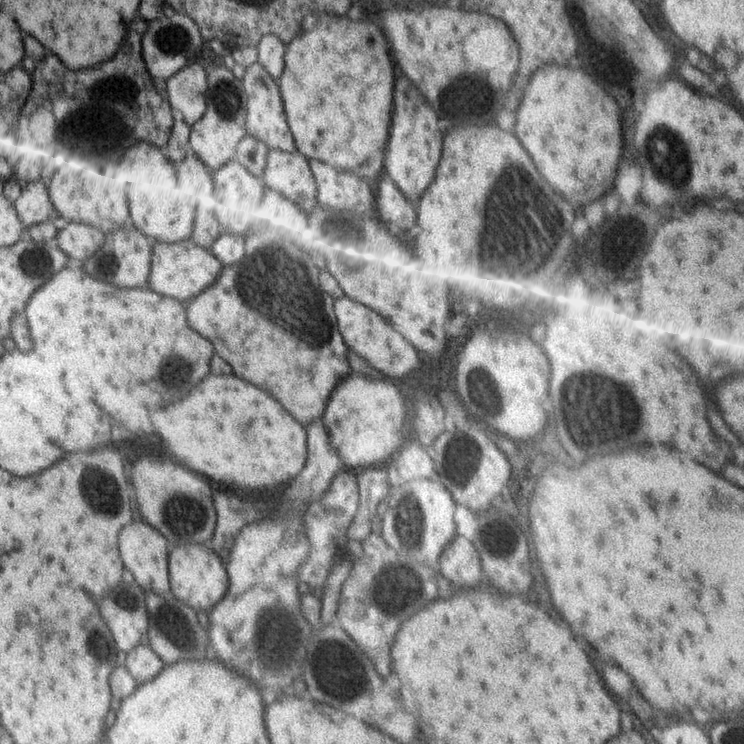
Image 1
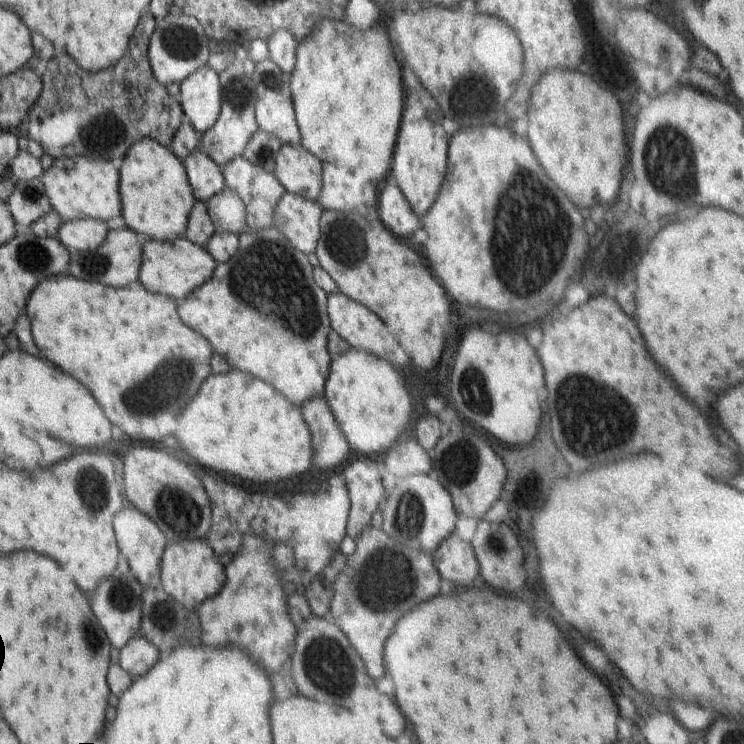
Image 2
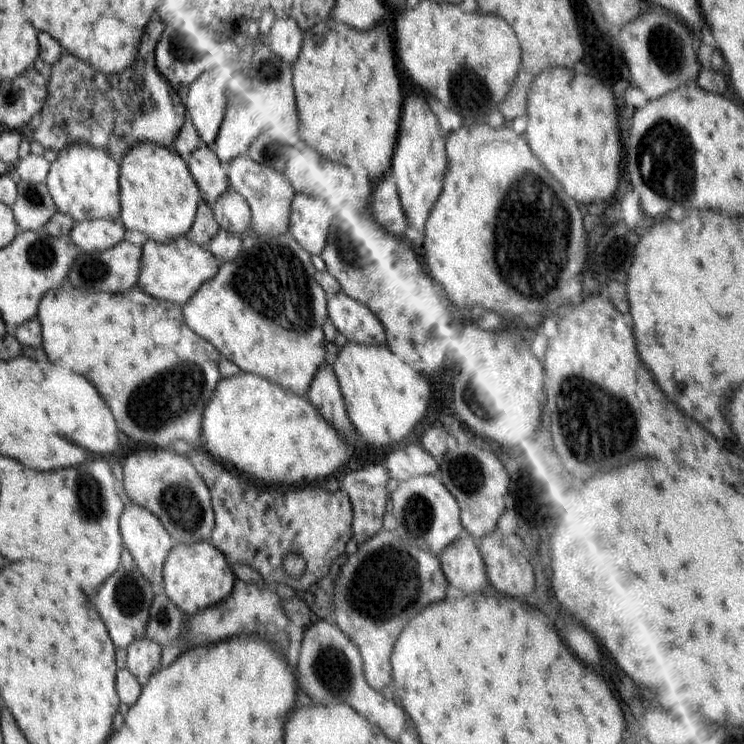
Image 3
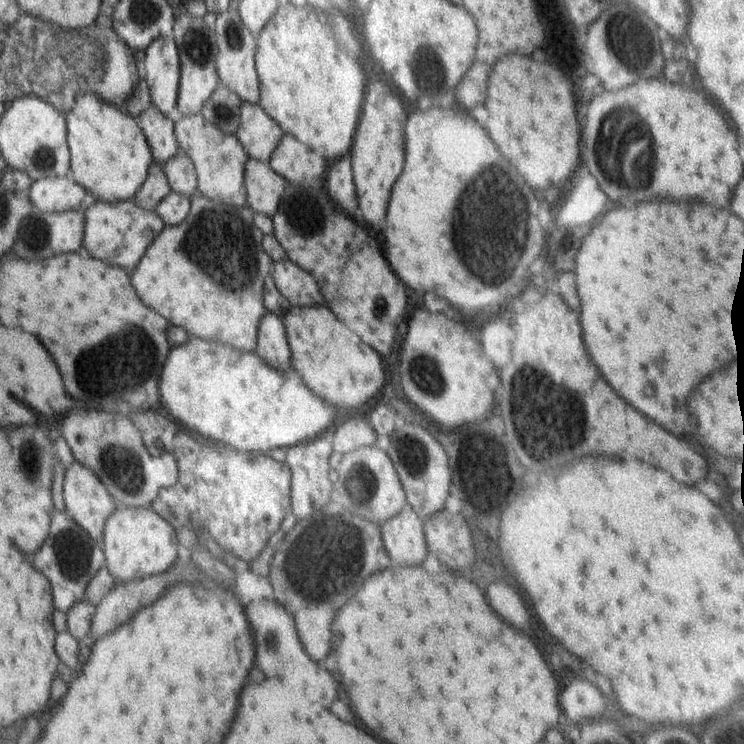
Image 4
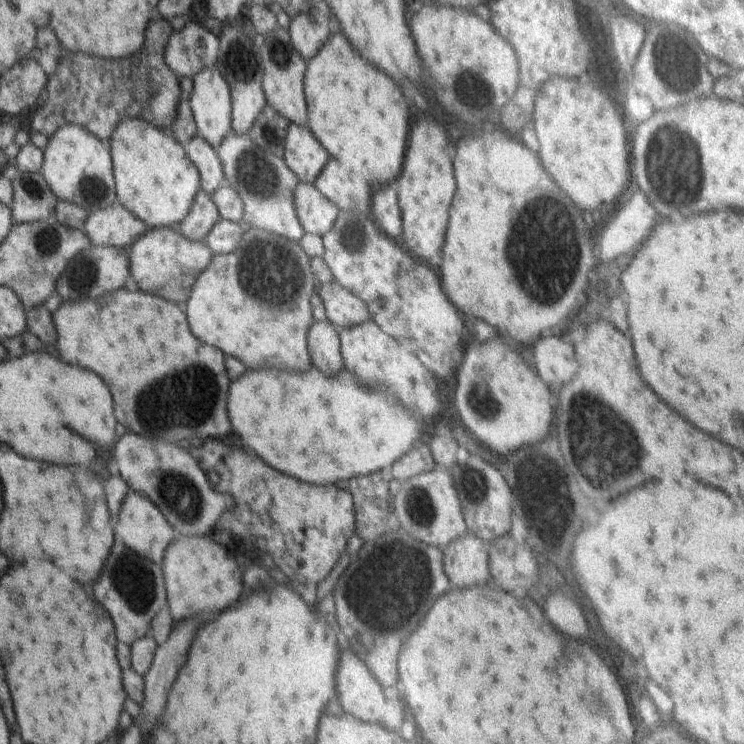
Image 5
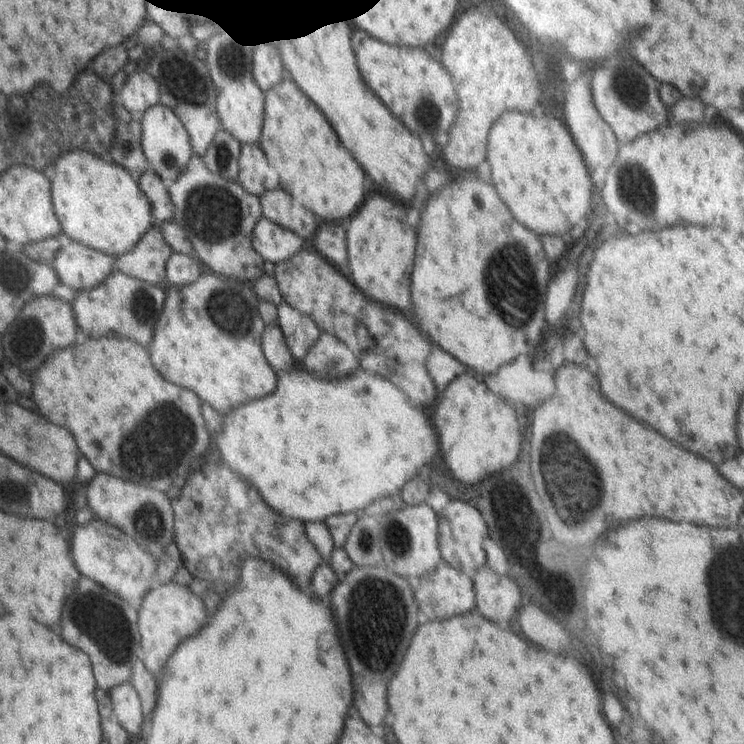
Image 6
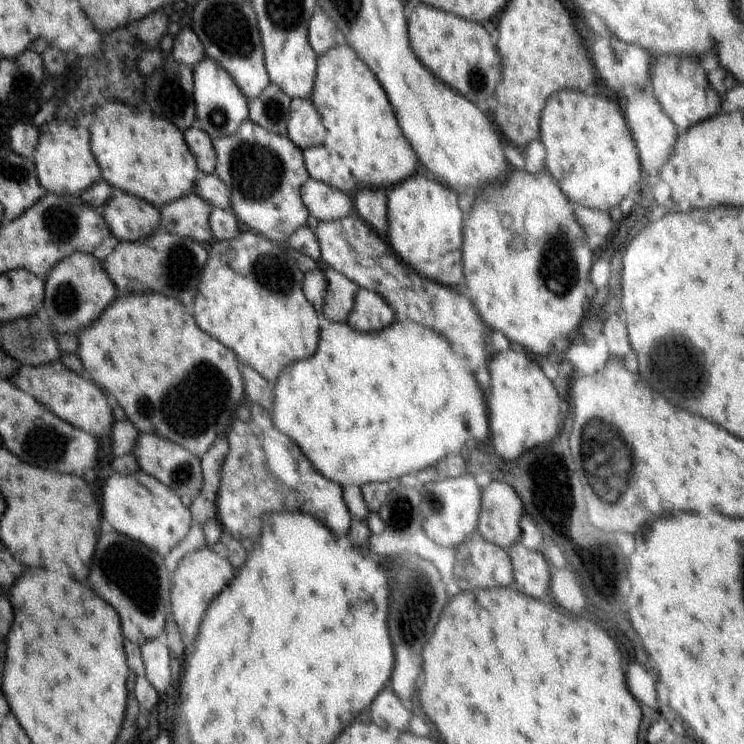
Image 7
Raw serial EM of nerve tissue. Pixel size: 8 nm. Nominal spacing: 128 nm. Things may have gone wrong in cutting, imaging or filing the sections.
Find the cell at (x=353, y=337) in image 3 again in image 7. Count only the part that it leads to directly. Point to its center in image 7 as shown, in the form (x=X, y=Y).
(x=342, y=292)

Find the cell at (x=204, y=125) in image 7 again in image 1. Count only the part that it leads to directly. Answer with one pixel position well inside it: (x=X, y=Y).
(x=187, y=90)

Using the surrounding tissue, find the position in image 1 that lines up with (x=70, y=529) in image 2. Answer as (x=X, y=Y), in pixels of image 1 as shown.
(x=76, y=531)

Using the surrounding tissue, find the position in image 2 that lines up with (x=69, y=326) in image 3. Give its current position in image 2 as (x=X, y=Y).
(x=66, y=322)

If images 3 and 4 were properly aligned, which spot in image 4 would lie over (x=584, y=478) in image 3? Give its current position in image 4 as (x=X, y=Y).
(x=531, y=463)

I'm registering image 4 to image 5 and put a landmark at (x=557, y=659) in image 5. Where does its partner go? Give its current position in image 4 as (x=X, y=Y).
(x=495, y=639)

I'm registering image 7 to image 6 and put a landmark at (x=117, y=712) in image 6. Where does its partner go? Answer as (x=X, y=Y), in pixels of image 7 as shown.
(x=142, y=669)

